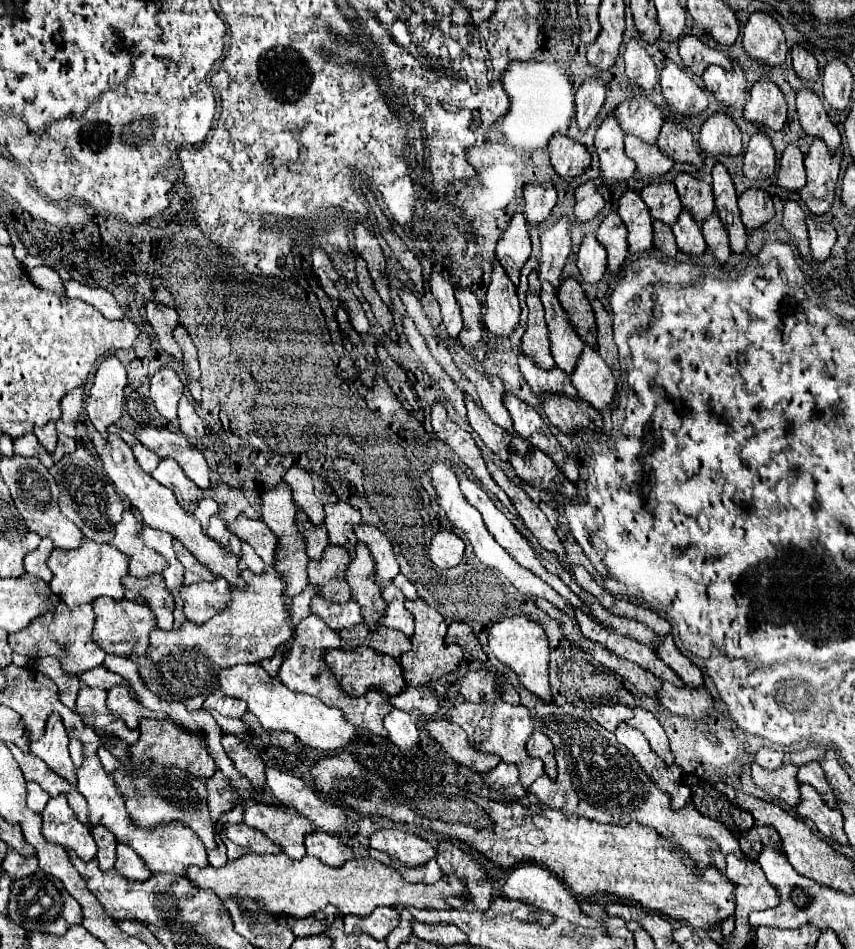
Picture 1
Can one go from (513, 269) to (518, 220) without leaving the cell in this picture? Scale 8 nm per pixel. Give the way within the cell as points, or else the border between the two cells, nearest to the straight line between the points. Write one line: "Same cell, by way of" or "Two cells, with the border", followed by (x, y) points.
Same cell, by way of (516, 266)

